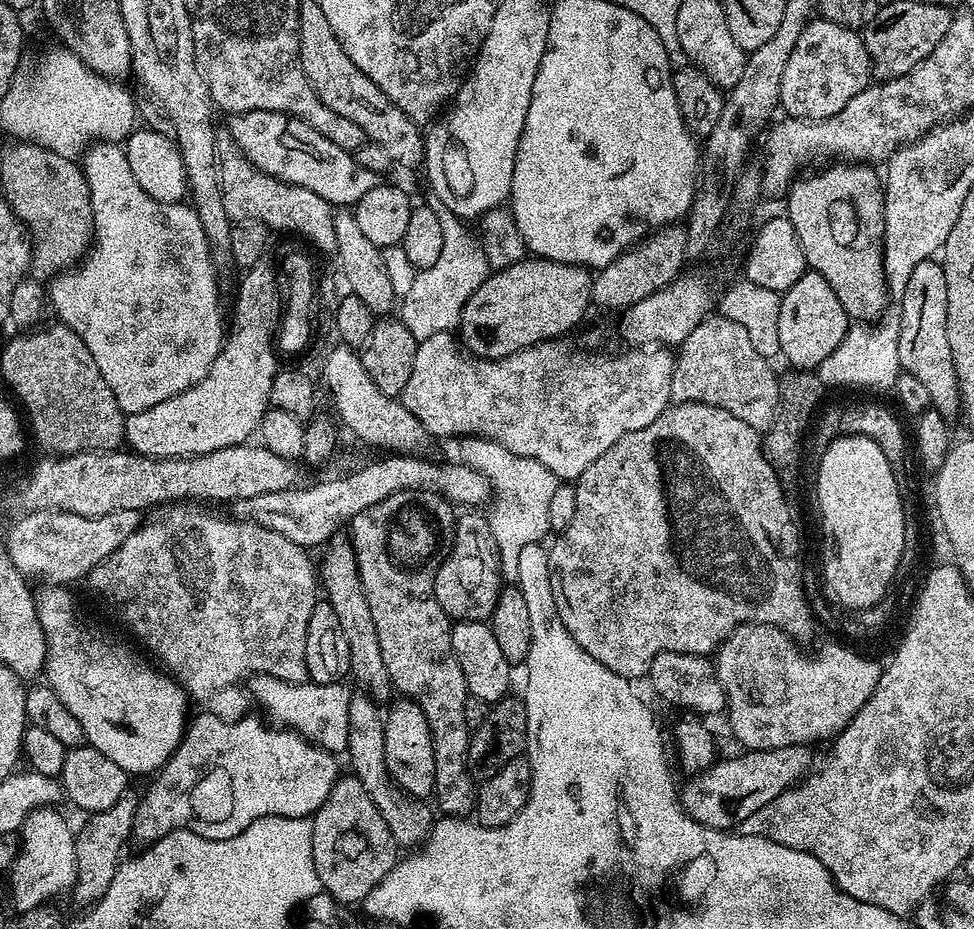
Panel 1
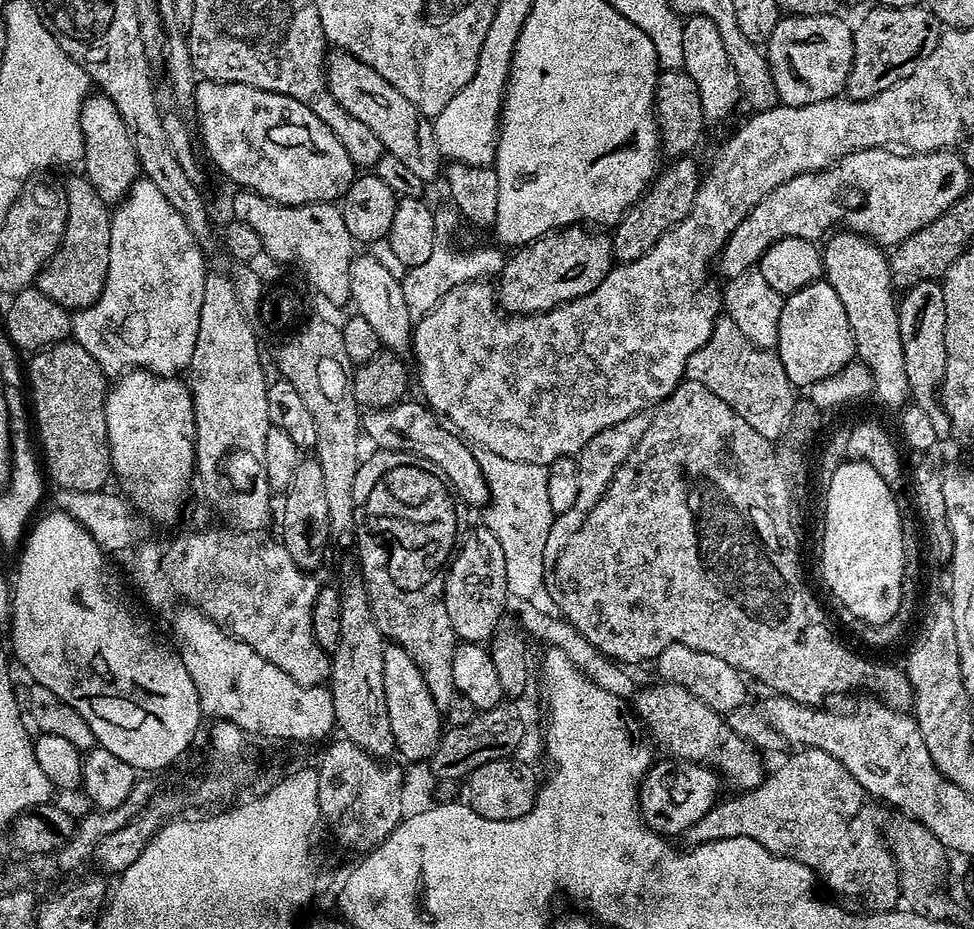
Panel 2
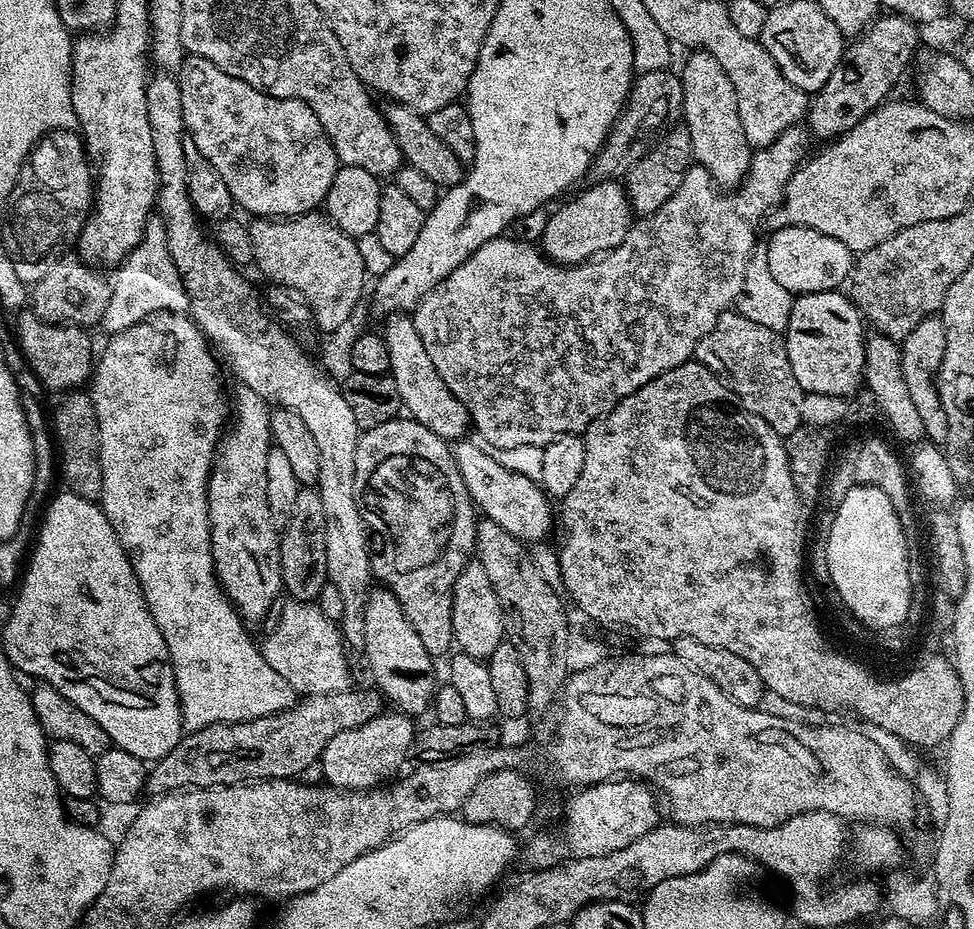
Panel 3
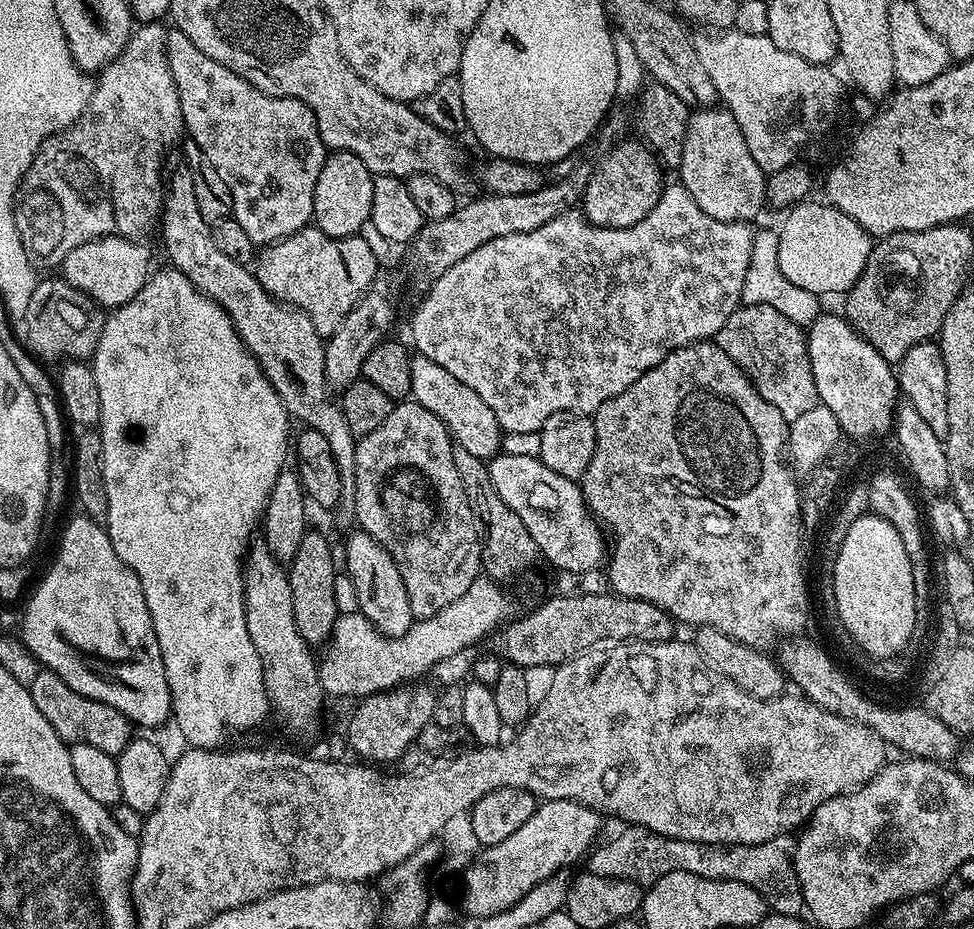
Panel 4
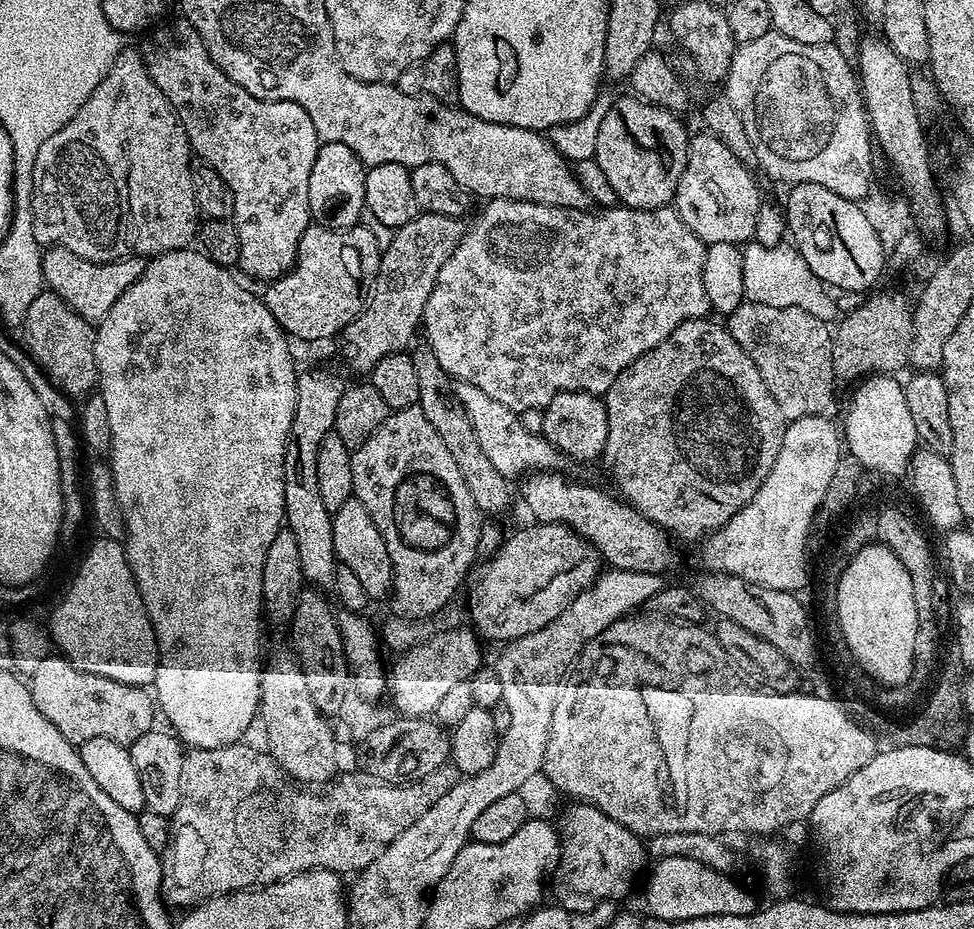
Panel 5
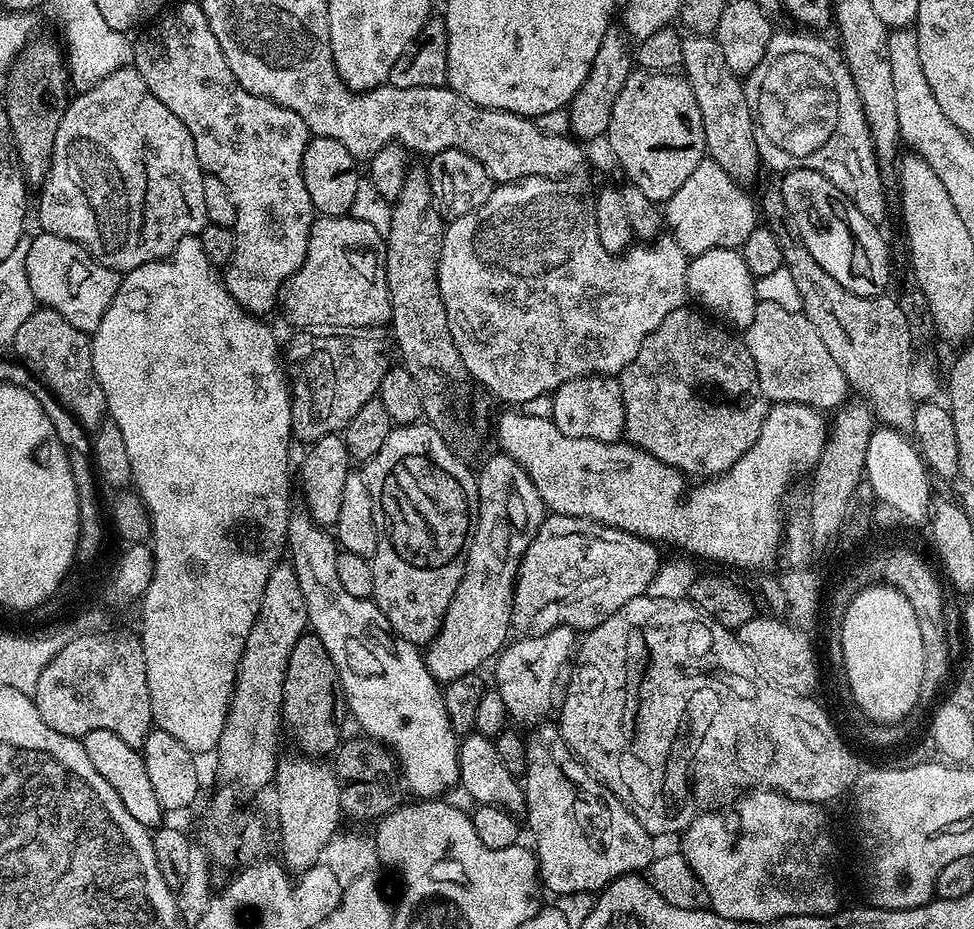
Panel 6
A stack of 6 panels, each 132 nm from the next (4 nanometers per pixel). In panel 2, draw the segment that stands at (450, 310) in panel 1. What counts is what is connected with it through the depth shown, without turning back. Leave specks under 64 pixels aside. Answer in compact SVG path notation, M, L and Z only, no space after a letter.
M455 207L438 208L435 214L435 236L433 253L419 266L414 266L405 271L403 297L406 300L407 310L414 320L420 319L428 313L450 290L458 285L468 284L470 281L492 278L499 275L504 268L505 255L499 247L496 248L472 248L470 250L456 250L454 246L454 232L460 223L459 212Z

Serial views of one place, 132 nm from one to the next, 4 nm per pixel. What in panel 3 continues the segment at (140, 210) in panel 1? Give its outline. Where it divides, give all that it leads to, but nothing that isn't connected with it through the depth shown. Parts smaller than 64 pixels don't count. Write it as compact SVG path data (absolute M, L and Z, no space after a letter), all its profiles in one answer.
M159 218L149 219L144 240L124 259L123 264L115 269L114 275L116 280L114 276L111 281L110 306L106 306L106 314L99 323L99 327L105 328L108 334L126 330L156 312L183 313L188 307L188 295L182 286L178 266L174 266L174 258L170 258L166 230Z

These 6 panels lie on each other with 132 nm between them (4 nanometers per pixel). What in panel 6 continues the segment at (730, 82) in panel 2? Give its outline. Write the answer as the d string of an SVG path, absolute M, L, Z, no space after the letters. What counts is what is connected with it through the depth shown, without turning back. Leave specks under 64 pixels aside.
M705 158L698 170L694 170L663 205L667 231L689 258L715 248L739 249L758 227L758 204L753 197L752 200L748 197L748 191L740 181L722 170L722 166Z

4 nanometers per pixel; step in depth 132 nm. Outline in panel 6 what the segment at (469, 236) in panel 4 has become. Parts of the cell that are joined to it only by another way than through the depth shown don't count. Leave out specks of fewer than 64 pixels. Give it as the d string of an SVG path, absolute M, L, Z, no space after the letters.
M300 330L295 335L282 348L282 363L292 393L292 436L315 442L323 436L343 433L350 418L379 393L382 378L393 367L389 341L368 336L372 334L317 334L312 330Z

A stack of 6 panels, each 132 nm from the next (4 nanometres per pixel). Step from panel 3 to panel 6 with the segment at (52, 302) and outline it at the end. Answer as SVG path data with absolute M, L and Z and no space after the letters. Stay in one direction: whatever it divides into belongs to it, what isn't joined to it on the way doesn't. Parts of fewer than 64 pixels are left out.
M40 306L32 311L26 322L22 322L22 326L18 326L18 334L14 334L10 348L16 351L15 359L64 403L65 410L82 427L95 430L104 423L108 416L108 403L94 374L89 333L78 330L78 326L70 326L70 322L53 308Z

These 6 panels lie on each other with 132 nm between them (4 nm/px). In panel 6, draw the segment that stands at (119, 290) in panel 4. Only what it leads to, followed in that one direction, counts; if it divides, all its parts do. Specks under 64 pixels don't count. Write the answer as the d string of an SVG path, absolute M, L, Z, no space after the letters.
M41 231L39 235L31 237L30 250L26 254L26 278L30 278L30 290L37 305L53 308L70 322L70 326L78 326L78 330L89 334L96 332L102 314L106 314L118 290L121 273L98 262L73 240L53 232Z

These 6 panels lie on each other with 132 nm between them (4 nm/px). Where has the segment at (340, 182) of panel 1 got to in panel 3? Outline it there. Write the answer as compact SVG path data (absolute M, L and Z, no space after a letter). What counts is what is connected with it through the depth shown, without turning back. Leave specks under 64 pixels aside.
M185 55L184 63L178 69L178 79L182 90L182 118L187 139L192 140L194 146L198 146L198 154L202 154L202 158L206 158L206 162L210 162L210 166L214 166L218 178L222 178L222 182L226 182L226 190L230 190L232 203L237 209L245 208L250 214L249 217L252 218L291 218L315 212L323 205L326 194L330 190L330 182L334 182L338 161L334 146L328 141L328 135L322 130L322 122L318 122L318 118L314 114L314 110L310 110L310 106L306 106L301 100L283 100L267 96L265 92L259 92L254 86L226 74L226 70L218 70L218 66L214 66L214 62L206 62L206 58L201 56Z

